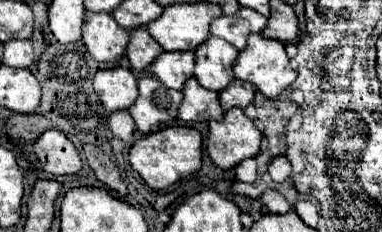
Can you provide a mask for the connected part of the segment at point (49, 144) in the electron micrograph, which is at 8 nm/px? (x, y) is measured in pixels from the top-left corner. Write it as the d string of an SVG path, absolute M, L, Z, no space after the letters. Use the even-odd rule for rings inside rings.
M47 129L33 149L41 167L51 175L75 175L81 169L79 151L59 129Z

